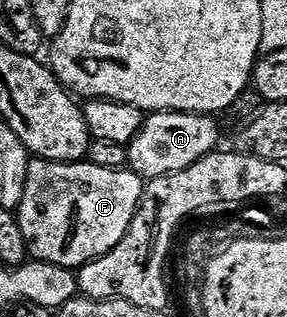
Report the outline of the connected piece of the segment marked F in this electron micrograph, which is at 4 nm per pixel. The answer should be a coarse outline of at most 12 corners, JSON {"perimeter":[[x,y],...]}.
{"perimeter":[[31,160],[28,253],[75,271],[127,240],[133,168]]}

